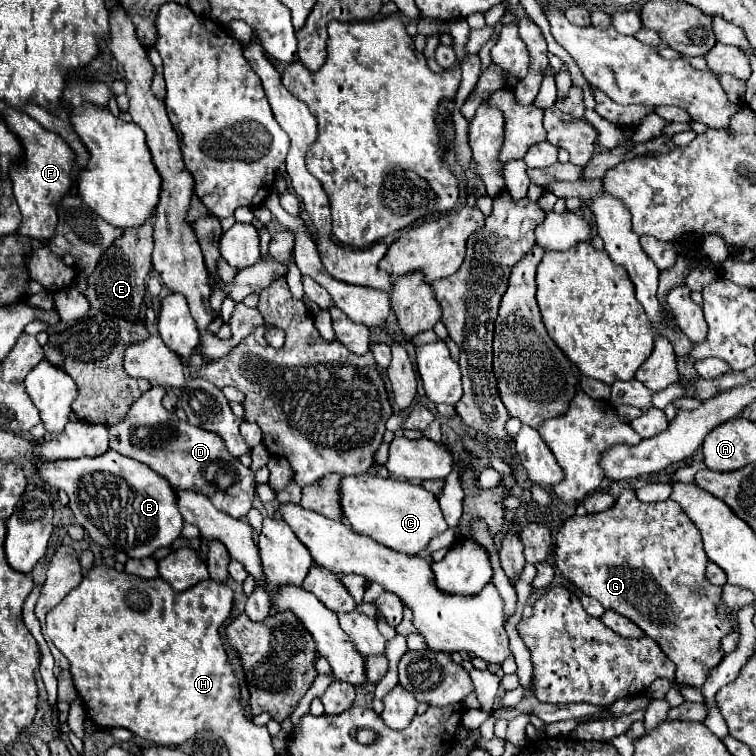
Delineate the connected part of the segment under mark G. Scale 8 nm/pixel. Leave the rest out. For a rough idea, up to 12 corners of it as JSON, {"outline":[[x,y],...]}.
{"outline":[[673,502],[571,516],[557,568],[701,688],[735,614]]}

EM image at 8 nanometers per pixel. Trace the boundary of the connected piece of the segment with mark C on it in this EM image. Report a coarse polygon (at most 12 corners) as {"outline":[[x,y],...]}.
{"outline":[[343,478],[347,526],[403,554],[449,528],[433,492]]}

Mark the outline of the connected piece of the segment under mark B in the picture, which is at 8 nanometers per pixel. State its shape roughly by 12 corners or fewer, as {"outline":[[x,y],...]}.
{"outline":[[133,458],[37,462],[99,546],[145,558],[183,516]]}

